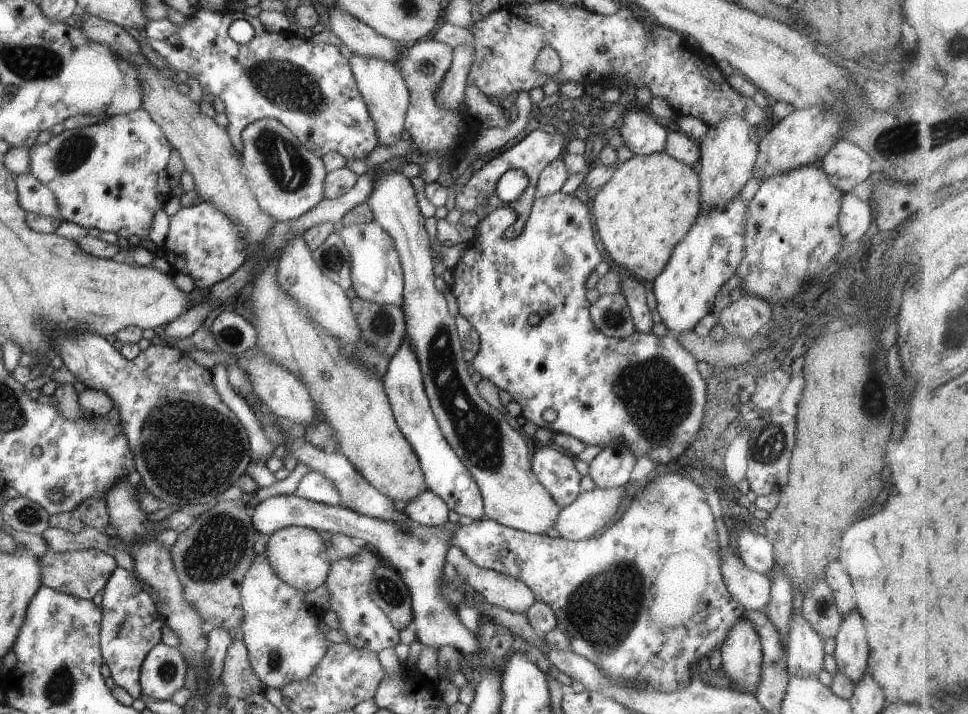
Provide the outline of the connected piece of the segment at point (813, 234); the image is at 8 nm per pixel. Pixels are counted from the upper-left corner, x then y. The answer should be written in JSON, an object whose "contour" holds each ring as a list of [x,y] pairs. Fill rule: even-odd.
{"contour":[[[812,164],[798,166],[788,172],[780,172],[762,181],[756,195],[749,201],[746,224],[744,224],[744,258],[735,276],[742,280],[739,293],[766,298],[771,304],[792,304],[792,299],[805,284],[817,278],[822,270],[842,250],[843,238],[838,226],[843,193],[832,187],[822,168]]]}

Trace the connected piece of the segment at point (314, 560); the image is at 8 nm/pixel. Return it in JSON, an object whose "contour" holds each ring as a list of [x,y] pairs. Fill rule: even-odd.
{"contour":[[[290,526],[269,536],[264,555],[278,578],[306,594],[326,583],[331,566],[326,551],[326,544],[318,531],[307,527]]]}

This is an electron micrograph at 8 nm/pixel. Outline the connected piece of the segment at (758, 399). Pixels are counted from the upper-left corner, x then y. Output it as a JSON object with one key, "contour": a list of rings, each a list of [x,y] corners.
{"contour":[[[778,368],[778,370],[771,370],[772,372],[763,373],[757,378],[756,392],[752,398],[750,398],[750,404],[759,411],[759,408],[764,408],[764,414],[767,413],[768,408],[772,408],[774,404],[780,402],[788,382],[790,382],[790,376]]]}

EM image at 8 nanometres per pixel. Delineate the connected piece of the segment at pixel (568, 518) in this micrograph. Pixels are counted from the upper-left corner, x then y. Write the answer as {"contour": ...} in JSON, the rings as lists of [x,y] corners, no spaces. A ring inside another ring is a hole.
{"contour":[[[624,484],[608,490],[597,487],[583,492],[572,504],[561,510],[552,527],[564,540],[580,541],[592,537],[611,522],[627,490]]]}

